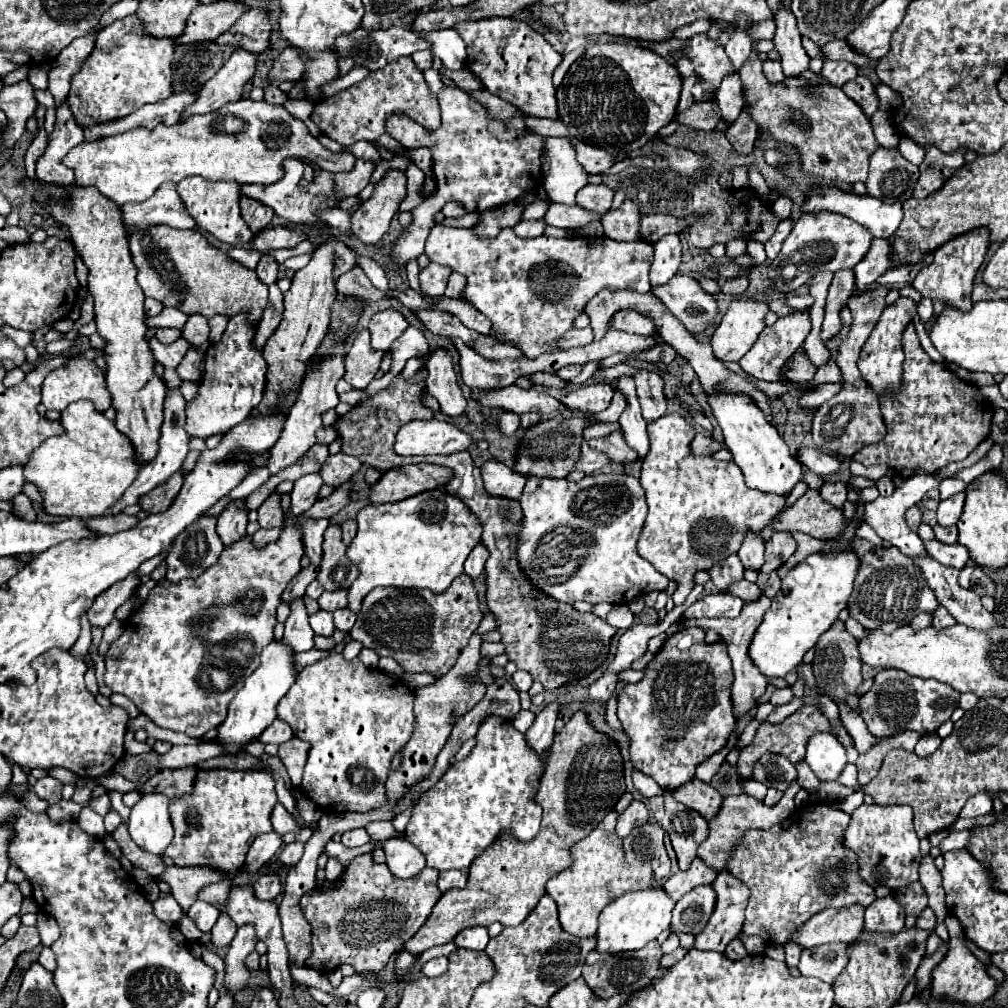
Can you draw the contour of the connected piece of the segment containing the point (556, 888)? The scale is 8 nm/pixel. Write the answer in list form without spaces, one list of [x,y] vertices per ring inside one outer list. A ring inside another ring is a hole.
[[[610,811],[588,837],[572,847],[574,865],[552,877],[546,885],[546,893],[558,903],[562,929],[574,937],[596,935],[598,915],[618,895],[646,887],[662,887],[662,879],[670,877],[670,857],[662,841],[664,829],[658,825],[640,827],[622,839],[614,831],[616,819],[616,811]]]

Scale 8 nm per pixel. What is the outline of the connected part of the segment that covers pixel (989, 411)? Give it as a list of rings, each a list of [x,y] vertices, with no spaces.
[[[914,323],[904,329],[904,375],[898,395],[880,395],[882,419],[886,437],[880,443],[868,445],[852,459],[862,465],[886,463],[900,477],[918,473],[934,475],[938,469],[954,461],[964,461],[990,433],[994,415],[992,403],[980,395],[978,387],[958,379],[946,365],[936,363],[920,347]]]

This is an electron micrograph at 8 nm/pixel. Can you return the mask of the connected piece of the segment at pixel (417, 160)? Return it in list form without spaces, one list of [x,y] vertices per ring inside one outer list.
[[[424,147],[418,151],[404,151],[404,157],[408,157],[416,167],[420,167],[424,173],[430,173],[432,167],[432,153]]]

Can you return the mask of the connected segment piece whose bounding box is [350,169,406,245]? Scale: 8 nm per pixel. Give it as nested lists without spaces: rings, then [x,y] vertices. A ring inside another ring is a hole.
[[[388,171],[374,187],[372,197],[360,205],[352,215],[352,233],[364,243],[376,245],[388,231],[392,217],[398,213],[402,199],[406,197],[406,173]]]

